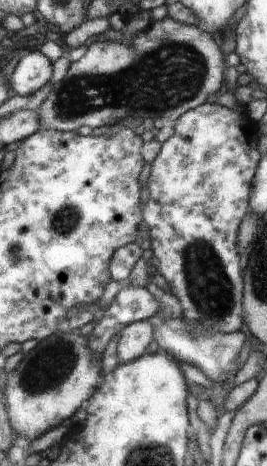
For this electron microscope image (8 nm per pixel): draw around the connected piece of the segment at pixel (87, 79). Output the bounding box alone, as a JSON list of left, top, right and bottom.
[36,17,226,132]

